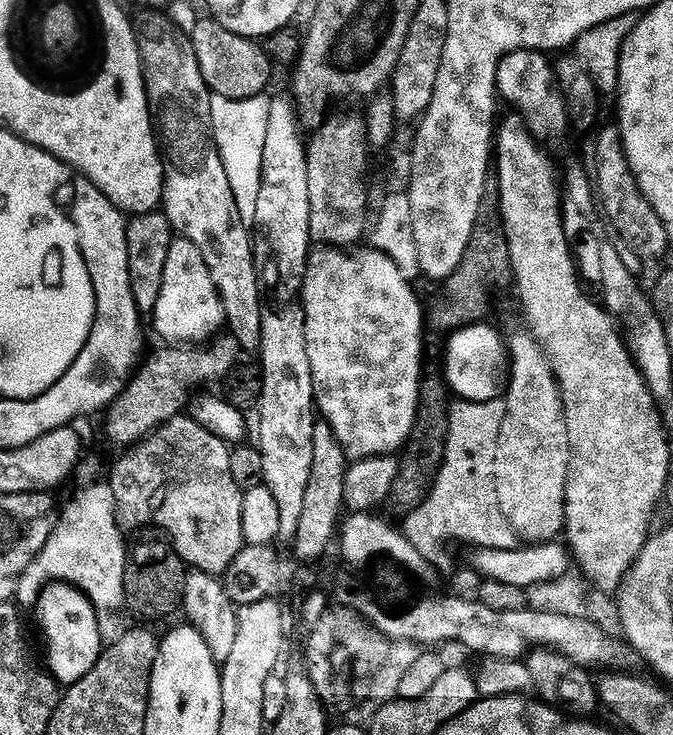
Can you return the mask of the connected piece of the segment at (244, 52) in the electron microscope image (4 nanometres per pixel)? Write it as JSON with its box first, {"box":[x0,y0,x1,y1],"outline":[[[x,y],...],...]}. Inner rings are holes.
{"box":[188,16,274,101],"outline":[[[210,16],[200,18],[194,30],[188,35],[199,60],[203,80],[215,96],[230,98],[231,101],[244,101],[263,95],[272,78],[274,65],[267,51],[255,41],[234,34]]]}

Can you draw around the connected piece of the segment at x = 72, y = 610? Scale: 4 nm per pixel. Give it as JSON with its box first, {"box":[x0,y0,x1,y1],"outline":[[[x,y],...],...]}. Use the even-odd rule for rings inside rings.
{"box":[35,582,102,686],"outline":[[[63,582],[49,583],[39,593],[35,608],[40,615],[44,644],[48,647],[47,671],[57,685],[71,686],[78,683],[83,676],[90,674],[90,670],[94,670],[102,651],[98,609],[79,588]]]}

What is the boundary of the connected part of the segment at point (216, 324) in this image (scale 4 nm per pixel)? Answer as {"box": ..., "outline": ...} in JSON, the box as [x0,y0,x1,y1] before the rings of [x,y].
{"box":[154,238,225,346],"outline":[[[183,238],[173,239],[170,255],[166,257],[166,274],[162,278],[162,294],[158,294],[154,319],[157,334],[172,346],[203,345],[217,335],[215,332],[219,328],[225,327],[224,307],[220,295],[194,242]]]}

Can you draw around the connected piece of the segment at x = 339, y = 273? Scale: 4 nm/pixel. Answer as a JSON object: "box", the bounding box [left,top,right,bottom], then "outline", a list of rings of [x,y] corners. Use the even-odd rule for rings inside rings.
{"box":[298,246,426,462],"outline":[[[324,246],[319,249],[321,252],[313,251],[309,255],[298,295],[302,301],[304,314],[306,358],[310,360],[314,404],[319,415],[331,428],[332,437],[340,444],[344,455],[352,462],[371,460],[373,456],[392,456],[399,453],[412,437],[412,428],[416,425],[416,410],[420,407],[420,381],[422,379],[420,367],[424,364],[424,332],[426,333],[426,312],[422,304],[420,308],[420,300],[416,297],[415,290],[412,289],[415,287],[406,278],[402,278],[398,266],[394,266],[394,262],[390,262],[390,258],[386,258],[386,254],[377,252],[371,246],[362,247],[356,246],[348,251],[343,247]]]}

